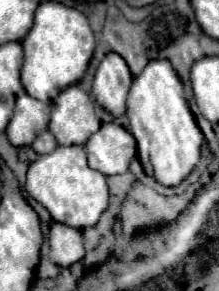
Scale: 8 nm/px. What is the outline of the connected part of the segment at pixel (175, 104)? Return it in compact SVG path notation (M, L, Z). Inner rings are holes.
M151 60L145 70L133 80L133 86L129 90L127 98L127 110L137 114L145 132L149 134L151 140L151 164L153 164L153 175L155 180L163 186L177 186L183 178L189 176L189 172L195 168L201 156L201 144L203 144L203 132L195 124L195 118L187 106L187 100L183 96L183 84L169 64L169 60Z

